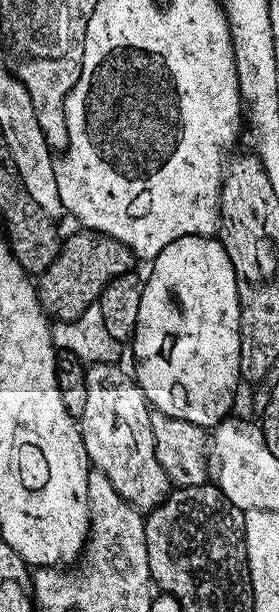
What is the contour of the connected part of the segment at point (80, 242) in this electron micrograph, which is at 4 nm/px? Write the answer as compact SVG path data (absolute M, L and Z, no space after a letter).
M77 229L77 234L63 239L60 254L49 264L47 270L38 278L38 300L44 306L45 315L57 318L57 323L77 320L82 312L91 305L99 303L100 293L108 283L113 282L120 274L129 273L133 269L134 255L122 243L105 234L98 234L95 230Z

